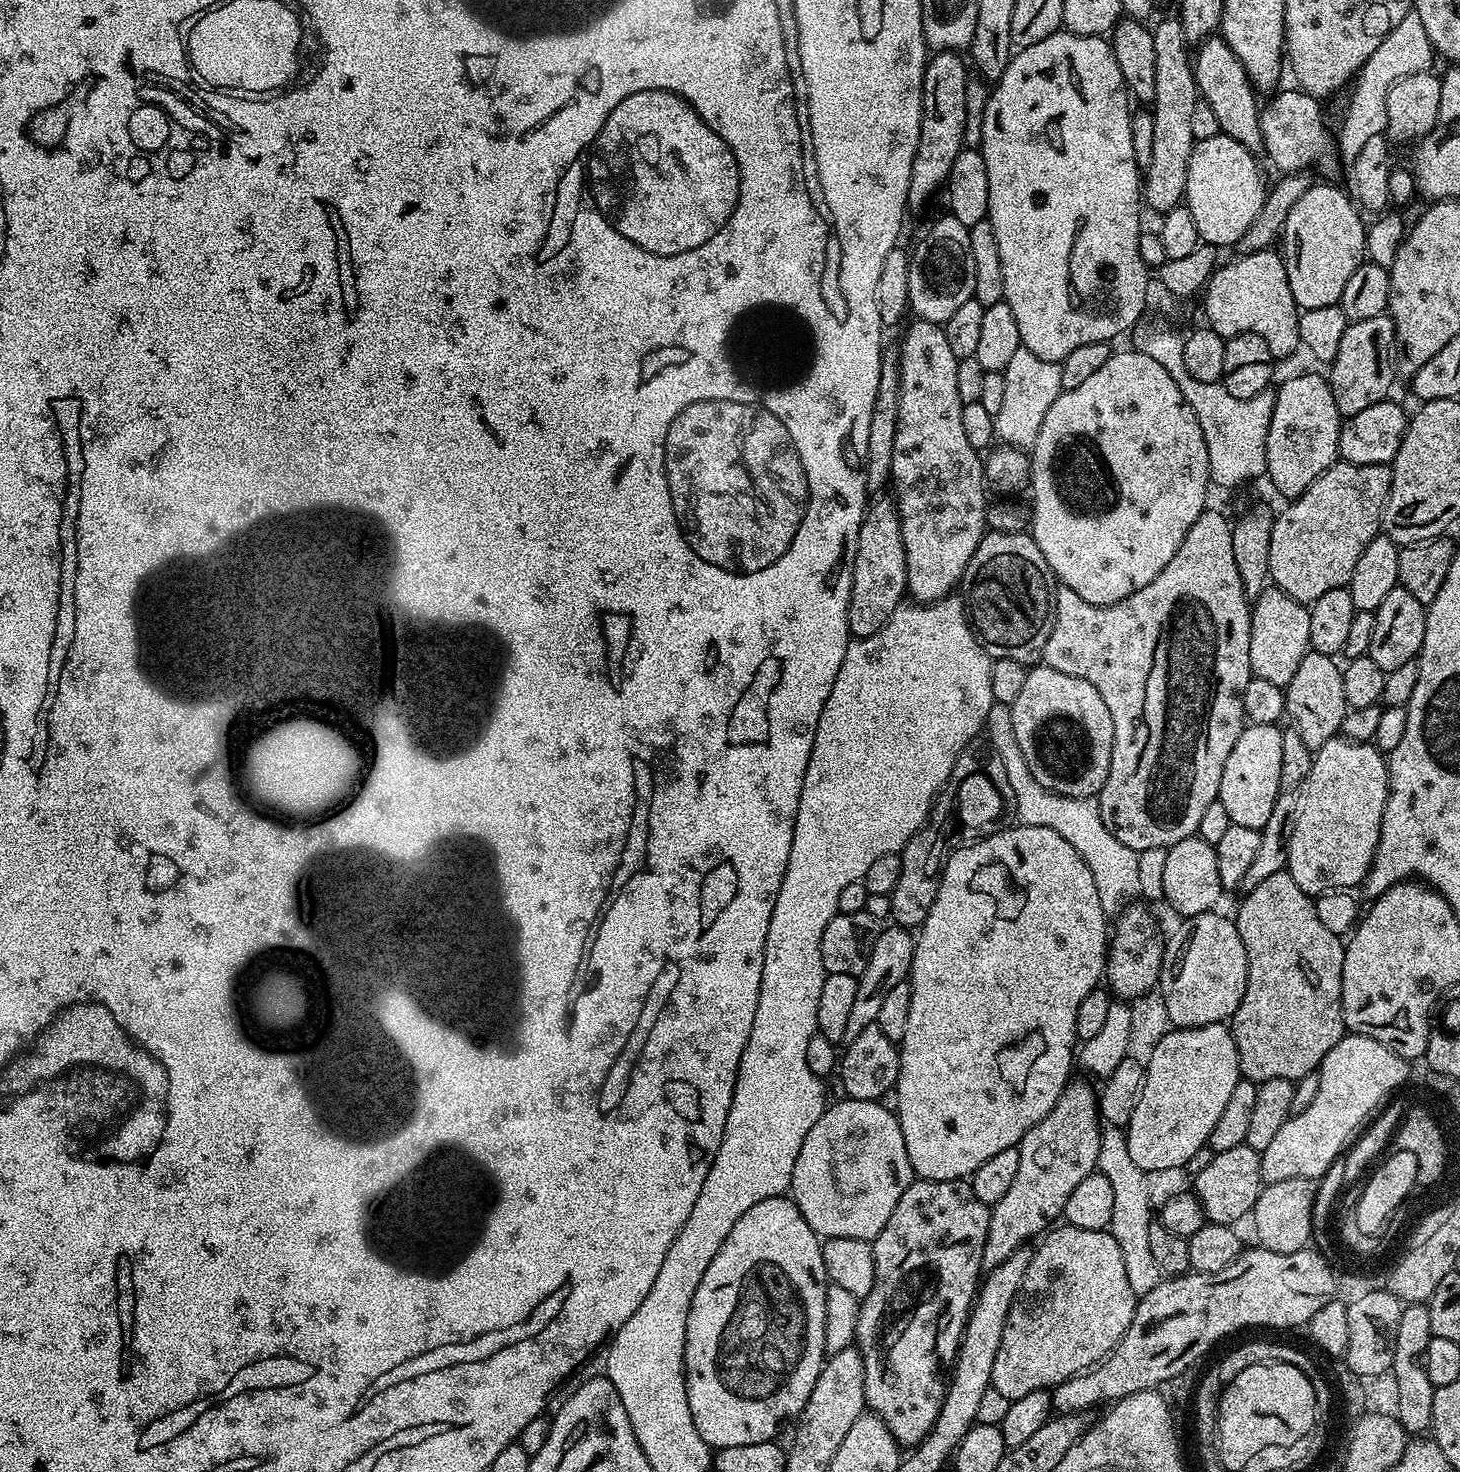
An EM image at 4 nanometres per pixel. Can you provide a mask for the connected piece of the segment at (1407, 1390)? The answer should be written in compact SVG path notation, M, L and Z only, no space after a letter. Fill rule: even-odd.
M1404 1304L1402 1318L1398 1318L1398 1334L1392 1351L1390 1369L1394 1382L1398 1382L1398 1410L1395 1417L1404 1427L1405 1433L1424 1434L1432 1427L1432 1393L1430 1378L1426 1378L1423 1366L1424 1351L1432 1341L1430 1314L1424 1304Z

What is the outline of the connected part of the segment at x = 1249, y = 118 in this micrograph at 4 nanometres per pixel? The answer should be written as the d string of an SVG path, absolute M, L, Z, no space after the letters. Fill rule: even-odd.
M1213 34L1200 41L1194 52L1194 71L1199 99L1205 100L1210 110L1214 110L1221 133L1234 138L1234 142L1242 142L1242 146L1246 146L1246 150L1253 154L1263 153L1261 105L1256 104L1257 89L1249 80L1242 62L1238 62L1238 54L1226 46L1223 36Z

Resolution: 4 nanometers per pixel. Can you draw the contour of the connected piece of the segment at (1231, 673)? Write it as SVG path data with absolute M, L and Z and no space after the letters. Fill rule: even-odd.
M1205 510L1198 518L1198 522L1194 522L1194 526L1190 526L1190 534L1186 534L1186 538L1182 538L1182 546L1178 546L1178 554L1174 554L1174 558L1170 558L1170 562L1166 562L1162 574L1158 574L1158 578L1154 578L1154 582L1149 582L1146 586L1142 586L1142 590L1134 590L1134 594L1122 598L1122 602L1114 602L1113 604L1086 602L1086 598L1078 598L1078 594L1074 594L1074 590L1063 586L1057 587L1054 593L1052 629L1050 630L1050 638L1046 638L1046 646L1044 647L1042 660L1047 667L1058 670L1062 674L1070 674L1074 678L1082 678L1082 682L1090 682L1090 686L1094 686L1094 690L1098 690L1098 694L1102 694L1102 702L1106 702L1106 710L1110 710L1110 722L1114 722L1114 750L1110 758L1110 774L1106 774L1106 786L1102 786L1098 801L1100 803L1102 822L1105 823L1107 830L1110 834L1118 838L1123 845L1128 846L1130 850L1134 850L1139 854L1145 854L1145 852L1150 851L1151 848L1167 850L1171 848L1172 845L1182 842L1187 836L1195 836L1198 830L1198 822L1201 820L1206 806L1210 806L1210 802L1214 802L1219 797L1220 783L1222 782L1222 766L1226 766L1226 758L1230 758L1230 750L1234 750L1234 742L1238 742L1238 738L1246 726L1244 707L1242 706L1242 690L1246 690L1246 682L1250 682L1253 678L1252 667L1250 666L1251 625L1252 610L1250 607L1250 597L1242 590L1242 578L1238 578L1238 565L1234 563L1232 524L1222 513L1212 512L1212 510Z

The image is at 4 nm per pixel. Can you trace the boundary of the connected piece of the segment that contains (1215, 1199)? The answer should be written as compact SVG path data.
M1239 1144L1232 1147L1230 1150L1222 1150L1215 1153L1210 1166L1206 1166L1199 1174L1194 1177L1195 1196L1200 1199L1200 1205L1204 1211L1205 1221L1214 1224L1226 1224L1229 1226L1235 1225L1235 1220L1240 1220L1249 1215L1253 1206L1256 1204L1257 1198L1260 1197L1262 1181L1260 1179L1260 1153L1255 1152L1249 1144Z

